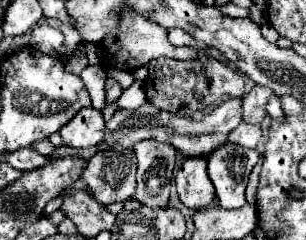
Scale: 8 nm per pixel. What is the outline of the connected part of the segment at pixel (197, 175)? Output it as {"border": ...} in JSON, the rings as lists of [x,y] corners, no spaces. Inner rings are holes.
{"border":[[[183,160],[179,164],[177,176],[175,176],[177,192],[181,202],[187,208],[199,210],[213,206],[215,202],[215,192],[213,192],[213,182],[207,176],[207,160]]]}

